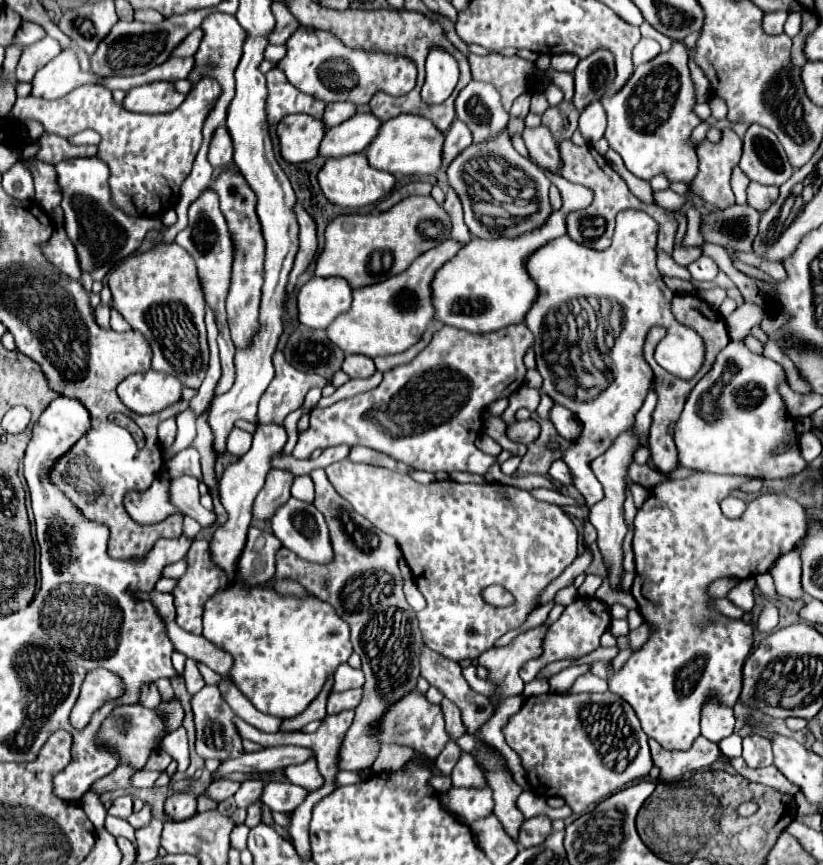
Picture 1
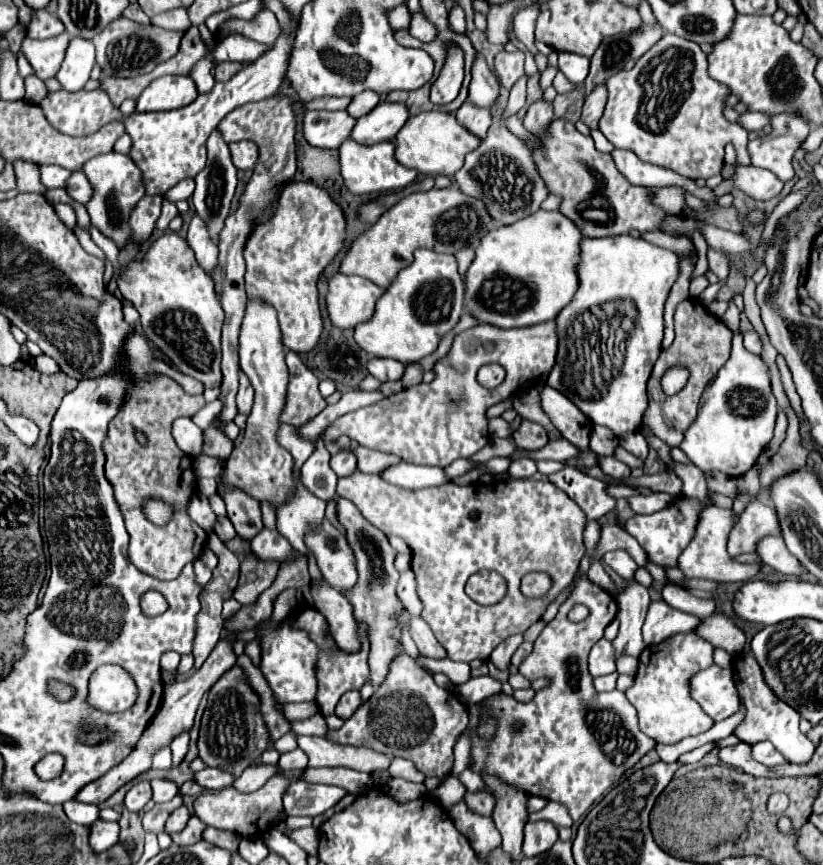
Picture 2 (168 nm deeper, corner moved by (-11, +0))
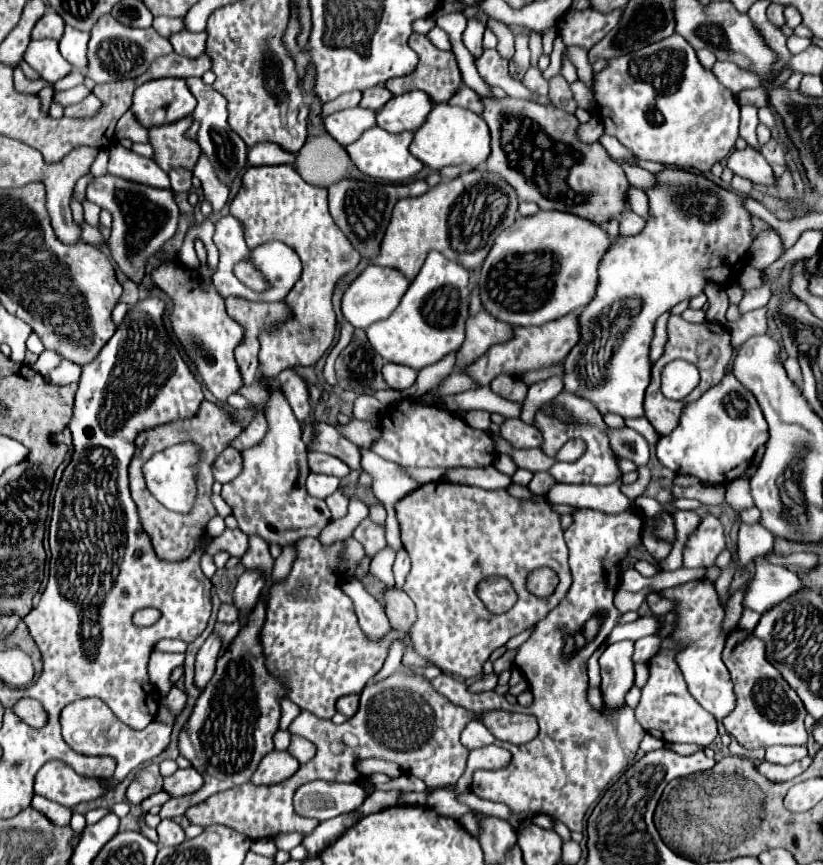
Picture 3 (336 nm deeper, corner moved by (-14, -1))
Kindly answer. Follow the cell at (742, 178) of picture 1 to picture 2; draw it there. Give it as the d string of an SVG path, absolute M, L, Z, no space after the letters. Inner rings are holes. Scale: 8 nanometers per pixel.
M664 34L660 42L656 42L632 70L624 70L606 82L608 88L608 104L604 116L600 120L600 132L622 150L634 152L642 162L670 168L688 178L710 178L722 172L724 166L724 146L732 142L737 150L737 164L751 165L747 151L748 131L734 122L728 122L722 116L724 100L716 102L716 94L728 94L728 88L708 76L706 54L700 50L696 42L686 38Z

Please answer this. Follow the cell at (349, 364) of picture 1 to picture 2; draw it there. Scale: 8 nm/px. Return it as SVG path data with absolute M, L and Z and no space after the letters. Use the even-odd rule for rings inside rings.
M370 358L368 360L368 372L374 378L378 378L380 382L386 382L386 380L402 378L404 366L396 360L388 360L388 358Z

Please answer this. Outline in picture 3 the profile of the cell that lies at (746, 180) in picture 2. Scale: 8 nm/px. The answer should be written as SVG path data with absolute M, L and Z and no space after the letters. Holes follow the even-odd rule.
M753 147L745 149L733 149L731 155L727 157L727 167L735 173L741 175L755 185L773 185L773 171L771 165L765 161L761 151L755 151Z

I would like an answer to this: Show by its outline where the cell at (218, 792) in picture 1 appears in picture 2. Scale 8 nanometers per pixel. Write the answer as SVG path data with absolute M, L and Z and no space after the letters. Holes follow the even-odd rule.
M250 766L248 770L244 770L244 774L240 778L234 780L234 788L242 790L244 794L254 792L258 788L262 788L266 784L268 778L272 778L278 772L276 766Z

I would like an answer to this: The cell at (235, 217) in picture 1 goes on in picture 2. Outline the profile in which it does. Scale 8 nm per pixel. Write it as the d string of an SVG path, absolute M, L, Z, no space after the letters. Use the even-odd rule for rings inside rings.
M248 300L246 314L240 328L240 368L246 372L254 388L254 406L246 422L244 438L234 448L228 460L228 484L242 488L254 500L274 500L278 508L292 490L292 456L276 444L274 432L278 428L278 416L286 398L288 368L284 362L284 346L280 346L280 328L276 310L264 300Z

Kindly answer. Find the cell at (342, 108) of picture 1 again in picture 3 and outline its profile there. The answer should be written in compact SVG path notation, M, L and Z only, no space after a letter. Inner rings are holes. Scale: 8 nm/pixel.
M379 85L379 87L371 87L367 91L363 91L363 99L361 99L361 107L367 107L367 109L373 109L373 111L379 111L389 99L391 99L391 91L387 91L385 85Z

